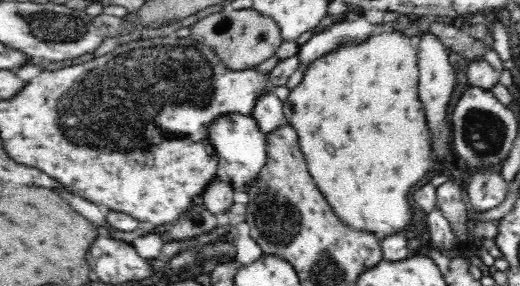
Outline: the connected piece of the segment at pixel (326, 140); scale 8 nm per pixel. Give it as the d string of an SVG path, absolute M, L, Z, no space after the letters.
M389 29L377 33L356 45L345 45L314 60L309 64L302 82L291 89L289 97L282 101L283 113L287 119L287 124L295 128L297 134L299 134L299 146L301 146L301 152L305 154L309 172L311 172L317 188L325 196L325 200L331 204L332 212L337 216L337 219L353 230L371 232L381 239L397 233L403 233L406 227L409 226L413 217L412 206L409 204L411 188L415 188L417 183L425 178L425 174L429 172L429 166L431 166L433 160L430 153L431 132L429 132L429 128L425 124L423 104L417 98L417 82L419 81L417 54L417 50L411 44L411 37L407 37L403 32Z

